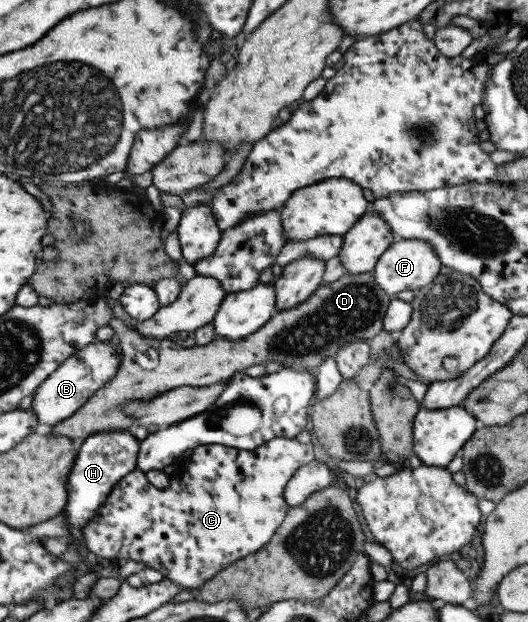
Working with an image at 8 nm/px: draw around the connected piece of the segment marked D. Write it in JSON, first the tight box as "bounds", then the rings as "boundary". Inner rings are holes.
{"bounds":[49,272,392,441],"boundary":[[[349,272],[343,274],[339,279],[332,282],[322,282],[322,284],[311,294],[303,303],[298,306],[275,312],[272,318],[247,337],[239,341],[231,341],[221,336],[216,336],[213,341],[207,345],[185,347],[173,342],[172,339],[149,339],[143,338],[135,330],[123,324],[120,318],[113,318],[108,325],[115,331],[115,340],[119,344],[119,350],[122,353],[122,360],[117,373],[105,385],[102,385],[75,413],[72,417],[57,423],[49,435],[55,437],[69,437],[71,441],[75,439],[86,439],[87,436],[101,432],[109,431],[128,431],[135,420],[125,414],[125,405],[129,403],[149,403],[150,399],[156,398],[156,395],[165,393],[176,387],[207,387],[214,383],[228,381],[235,371],[245,370],[253,365],[266,365],[267,363],[282,363],[282,365],[295,365],[299,363],[301,367],[308,370],[316,370],[323,361],[328,357],[336,357],[337,352],[348,343],[359,341],[360,339],[371,340],[381,330],[383,330],[383,318],[385,317],[388,305],[392,297],[378,286],[372,272],[353,275]],[[140,343],[155,348],[159,354],[159,364],[155,369],[143,369],[137,362],[137,347]]]}

